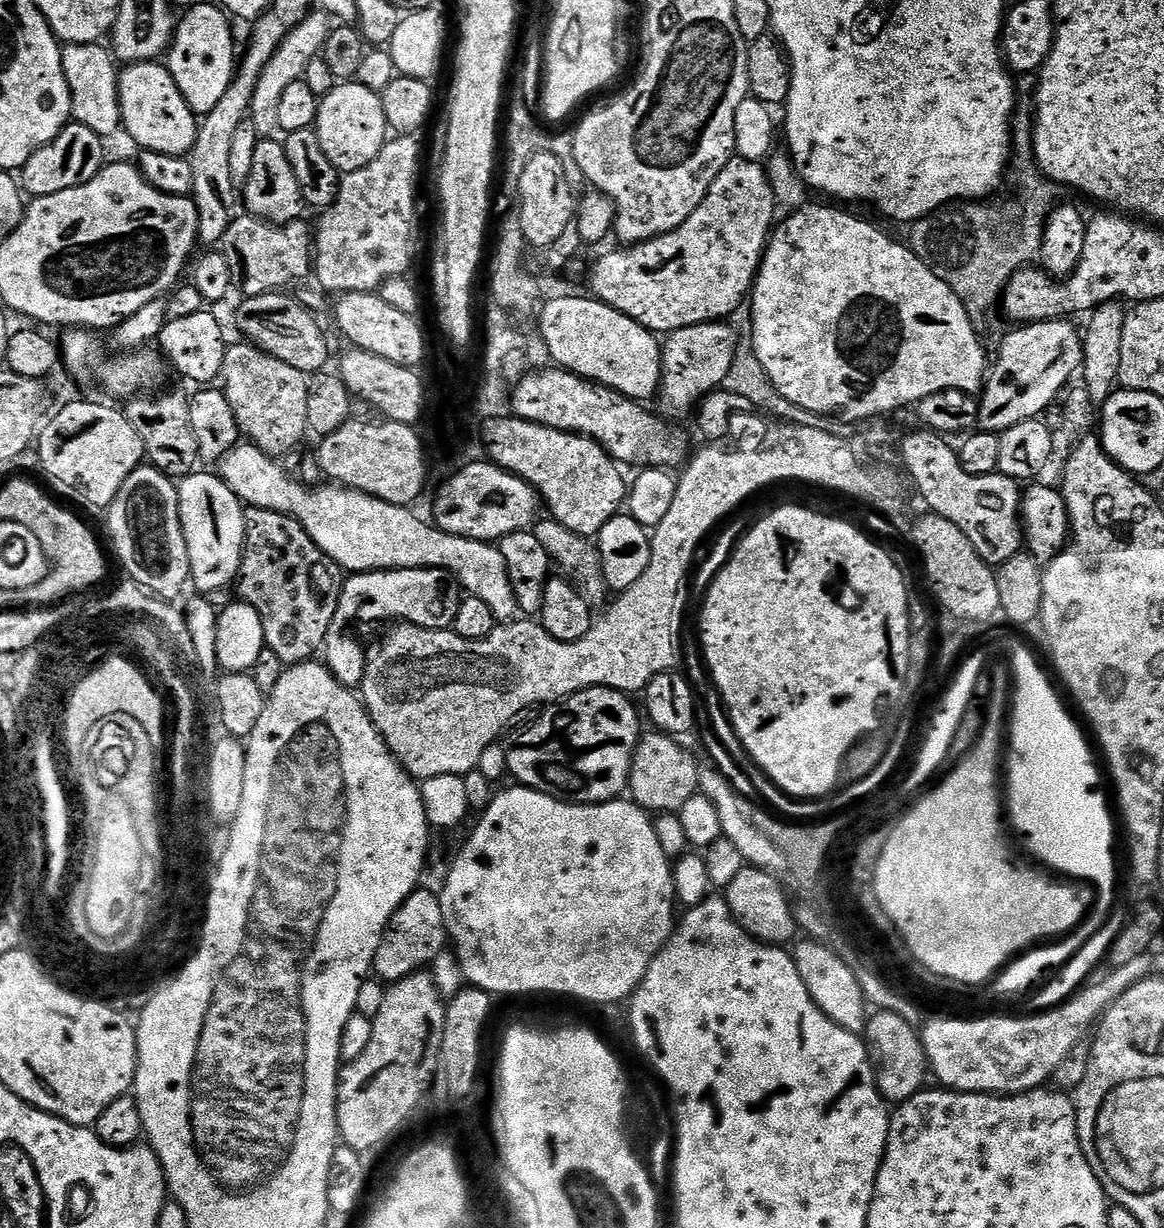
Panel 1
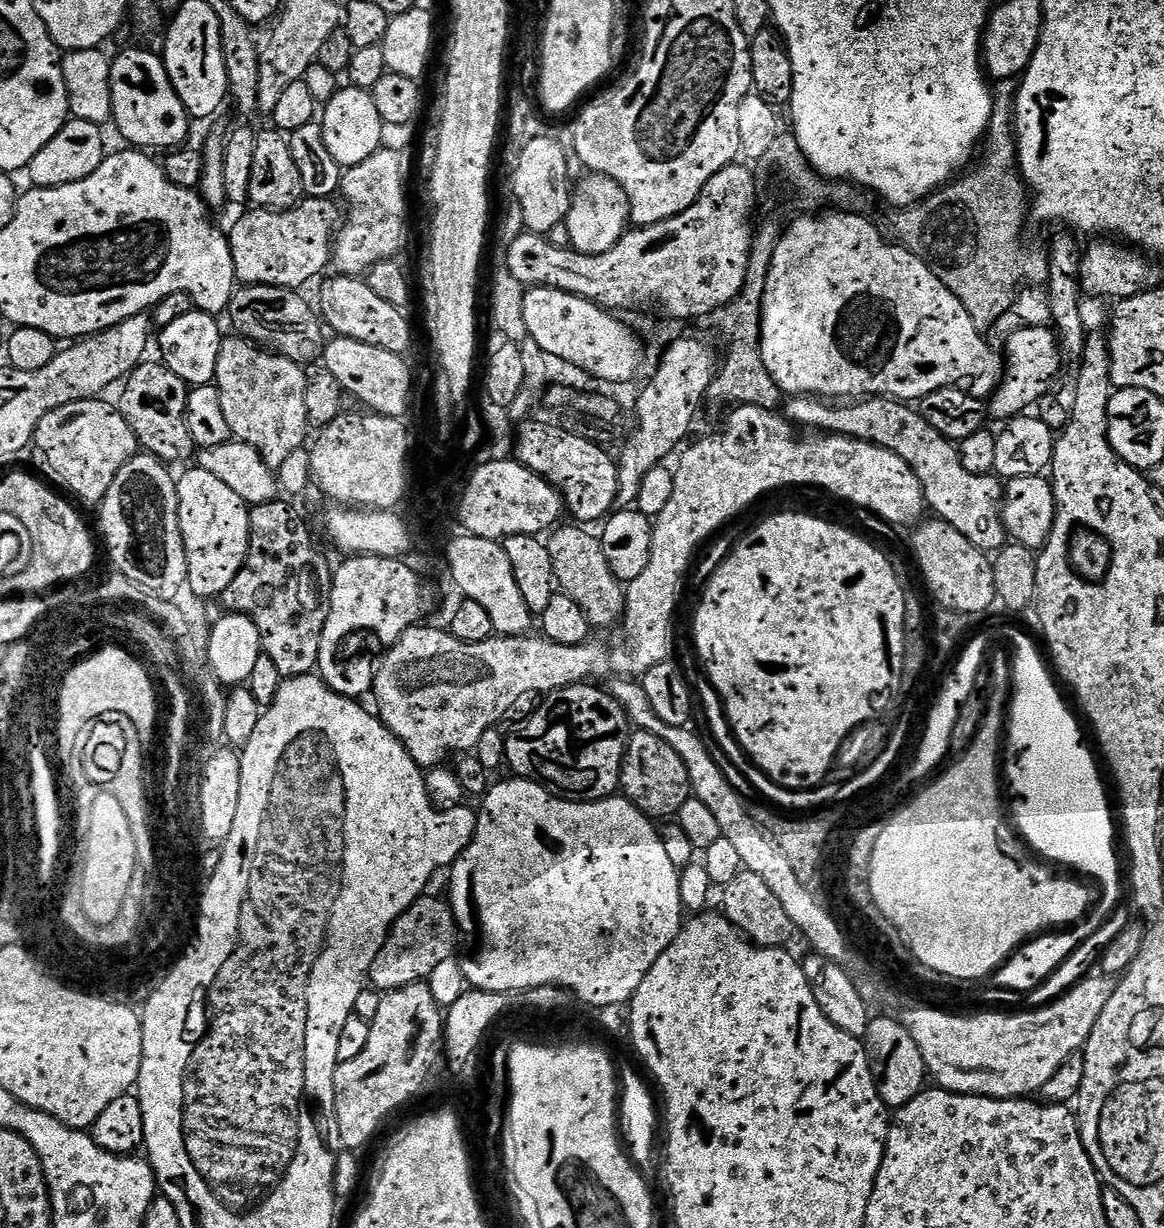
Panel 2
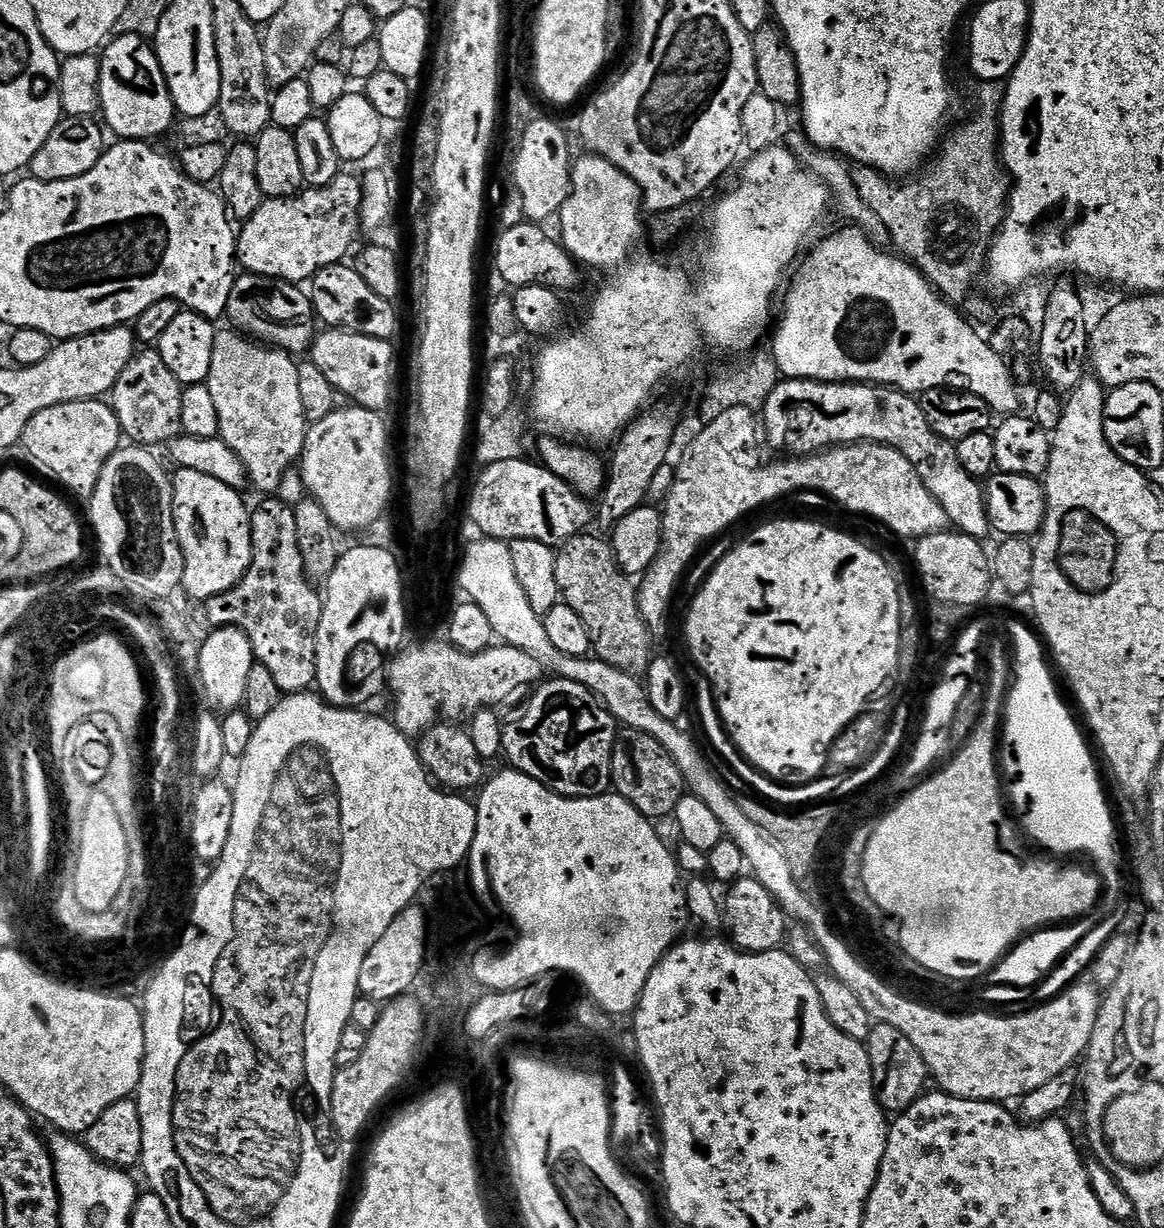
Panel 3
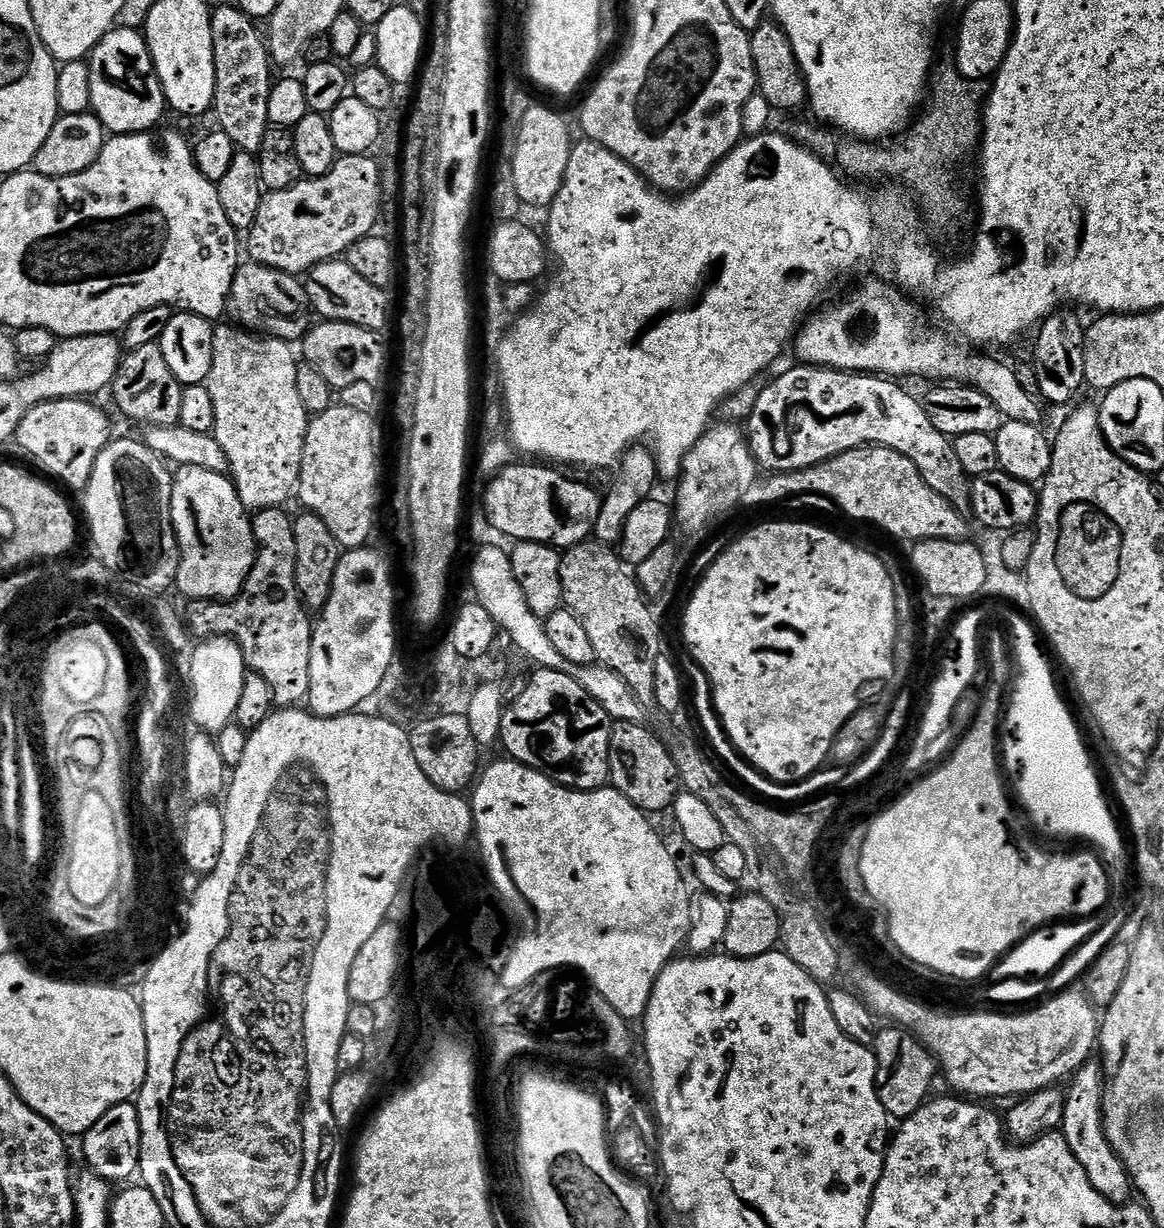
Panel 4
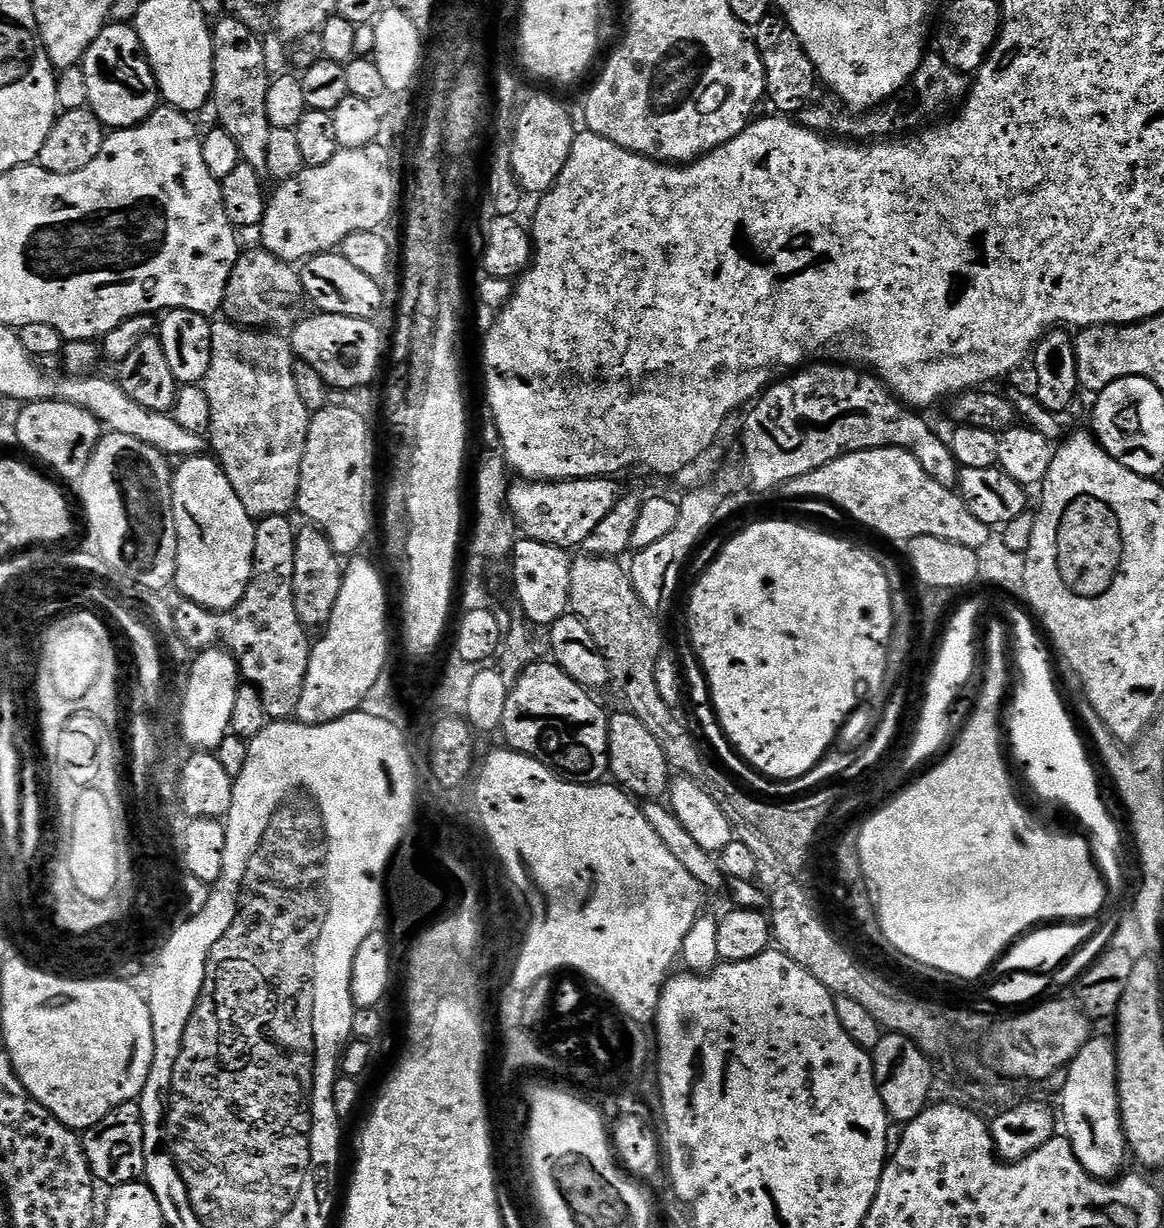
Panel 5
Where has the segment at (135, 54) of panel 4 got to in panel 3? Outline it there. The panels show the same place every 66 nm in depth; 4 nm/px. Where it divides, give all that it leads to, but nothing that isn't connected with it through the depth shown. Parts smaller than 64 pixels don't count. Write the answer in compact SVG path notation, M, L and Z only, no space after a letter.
M140 36L112 38L103 45L100 62L100 112L104 116L103 123L117 132L117 137L125 140L155 141L155 136L168 132L172 123L178 120L176 103L168 89L166 78L162 74L162 66L156 57L156 49L147 39Z

